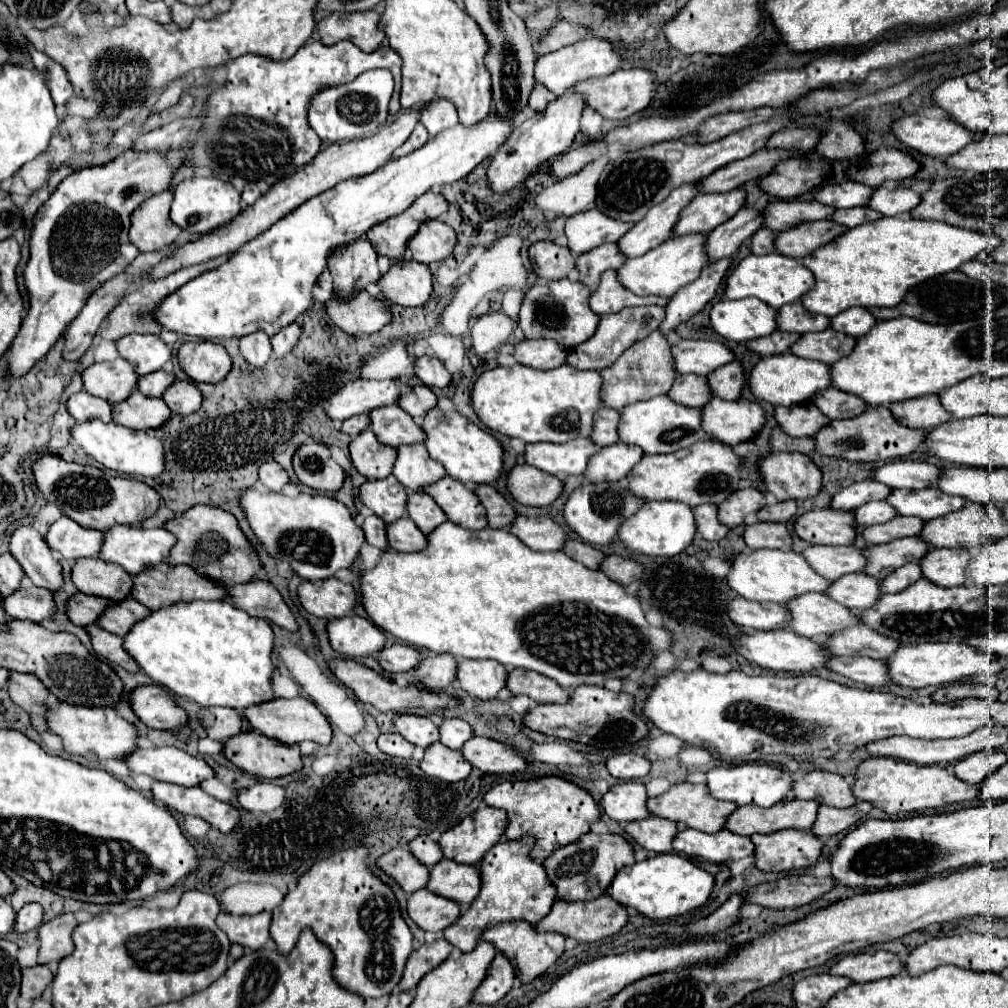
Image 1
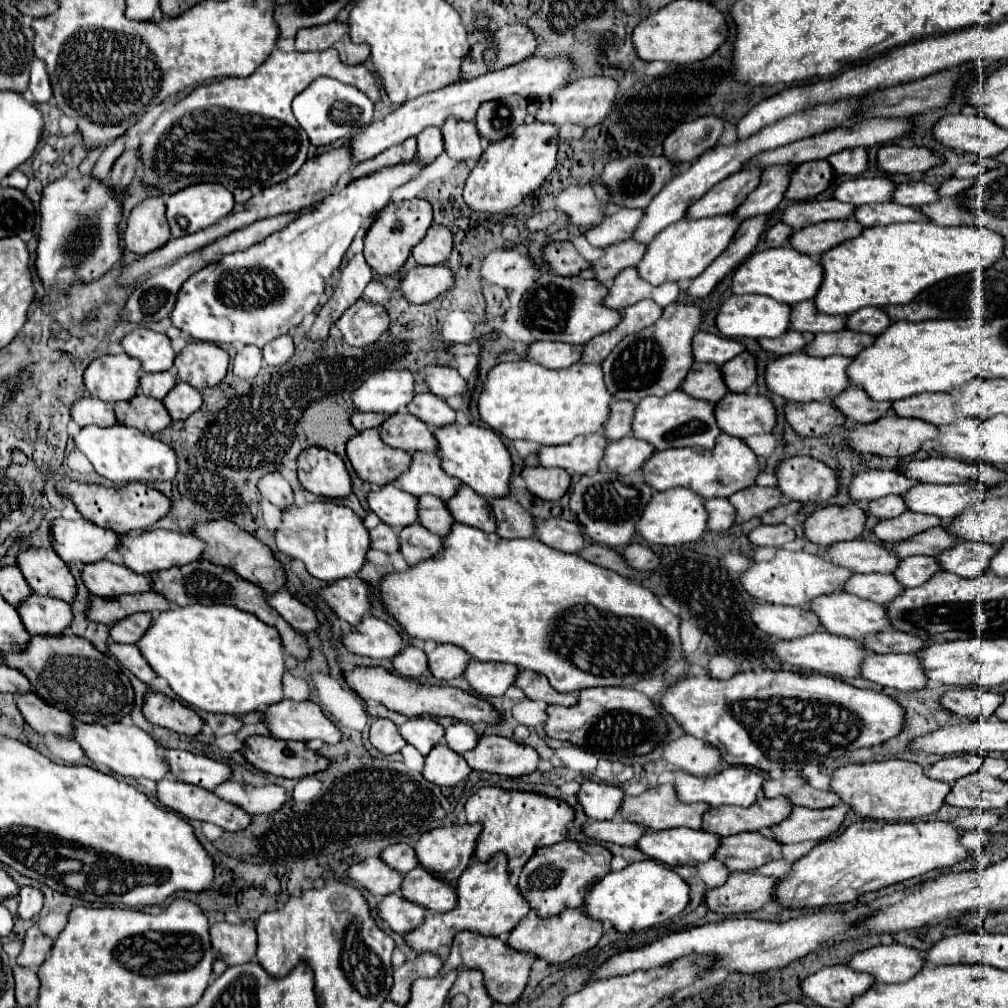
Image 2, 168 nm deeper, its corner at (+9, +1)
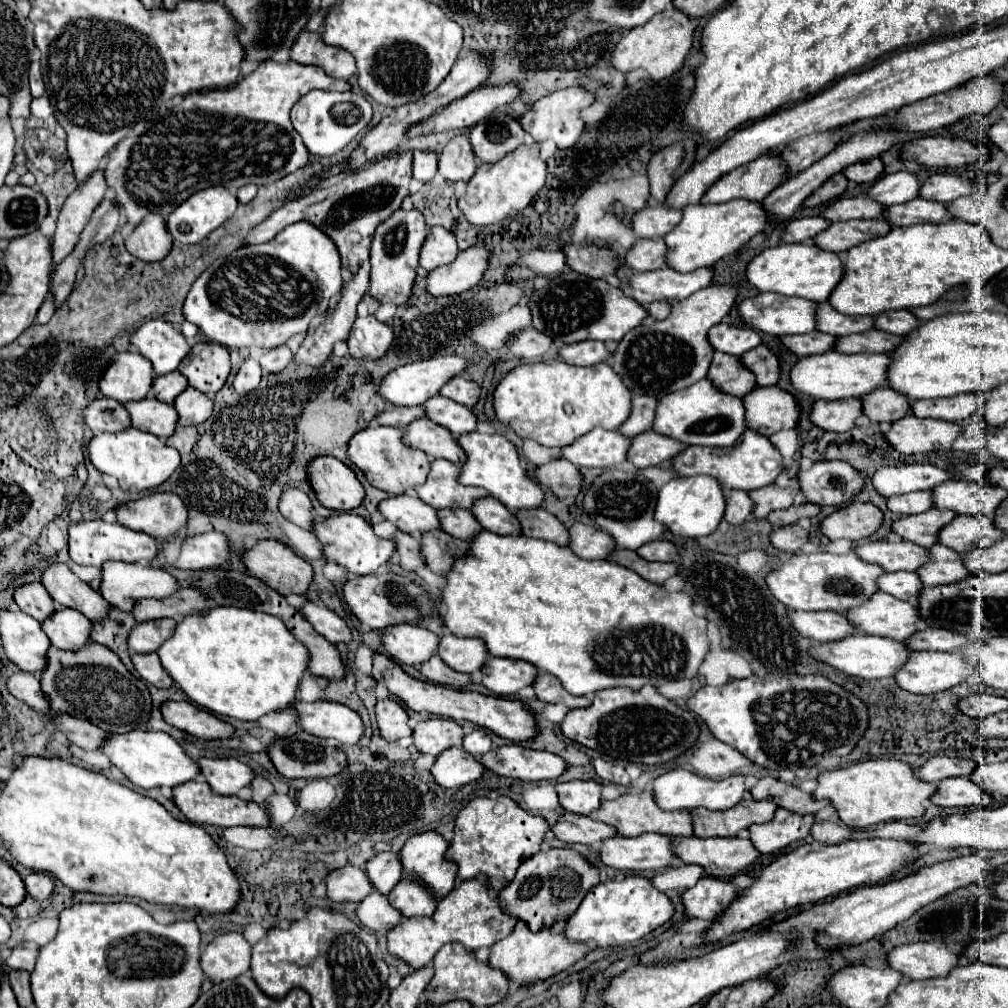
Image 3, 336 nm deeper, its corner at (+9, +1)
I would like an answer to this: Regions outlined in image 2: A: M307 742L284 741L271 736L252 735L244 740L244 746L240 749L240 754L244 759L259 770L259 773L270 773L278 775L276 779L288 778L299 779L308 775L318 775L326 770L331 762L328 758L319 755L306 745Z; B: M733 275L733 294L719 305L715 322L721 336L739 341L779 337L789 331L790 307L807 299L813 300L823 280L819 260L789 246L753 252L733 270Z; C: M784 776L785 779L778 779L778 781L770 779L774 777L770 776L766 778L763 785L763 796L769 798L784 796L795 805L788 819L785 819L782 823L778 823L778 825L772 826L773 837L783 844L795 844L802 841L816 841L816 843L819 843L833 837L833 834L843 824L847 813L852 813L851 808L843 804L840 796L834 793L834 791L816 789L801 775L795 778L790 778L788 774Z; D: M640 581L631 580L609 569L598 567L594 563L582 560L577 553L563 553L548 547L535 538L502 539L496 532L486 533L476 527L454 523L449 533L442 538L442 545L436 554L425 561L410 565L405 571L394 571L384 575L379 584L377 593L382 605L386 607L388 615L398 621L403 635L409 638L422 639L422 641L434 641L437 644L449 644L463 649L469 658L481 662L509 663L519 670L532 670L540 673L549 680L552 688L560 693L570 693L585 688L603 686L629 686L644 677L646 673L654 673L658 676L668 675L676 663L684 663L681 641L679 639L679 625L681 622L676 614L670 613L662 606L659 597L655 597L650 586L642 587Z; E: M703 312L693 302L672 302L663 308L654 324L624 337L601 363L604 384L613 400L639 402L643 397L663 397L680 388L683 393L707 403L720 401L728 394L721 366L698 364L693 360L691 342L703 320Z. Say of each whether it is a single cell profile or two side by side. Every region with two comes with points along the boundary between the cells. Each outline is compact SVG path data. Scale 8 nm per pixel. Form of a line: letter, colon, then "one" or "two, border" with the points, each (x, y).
A: one
B: two, border (732, 294), (753, 293), (766, 295), (790, 306)
C: two, border (842, 804), (817, 809), (800, 805), (795, 806)
D: one
E: two, border (695, 362), (681, 380), (680, 387)

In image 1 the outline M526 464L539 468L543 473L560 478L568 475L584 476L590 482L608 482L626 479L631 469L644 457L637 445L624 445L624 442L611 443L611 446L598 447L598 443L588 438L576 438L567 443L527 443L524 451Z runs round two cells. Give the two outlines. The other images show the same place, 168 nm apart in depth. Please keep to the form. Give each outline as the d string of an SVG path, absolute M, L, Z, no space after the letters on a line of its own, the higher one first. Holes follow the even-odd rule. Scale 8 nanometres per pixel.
M576 438L567 443L527 443L524 451L526 464L543 473L560 478L584 475L587 463L599 451L598 443L588 438Z
M620 441L611 443L611 446L600 447L591 457L583 476L590 482L626 479L643 457L643 450L637 445L624 445Z

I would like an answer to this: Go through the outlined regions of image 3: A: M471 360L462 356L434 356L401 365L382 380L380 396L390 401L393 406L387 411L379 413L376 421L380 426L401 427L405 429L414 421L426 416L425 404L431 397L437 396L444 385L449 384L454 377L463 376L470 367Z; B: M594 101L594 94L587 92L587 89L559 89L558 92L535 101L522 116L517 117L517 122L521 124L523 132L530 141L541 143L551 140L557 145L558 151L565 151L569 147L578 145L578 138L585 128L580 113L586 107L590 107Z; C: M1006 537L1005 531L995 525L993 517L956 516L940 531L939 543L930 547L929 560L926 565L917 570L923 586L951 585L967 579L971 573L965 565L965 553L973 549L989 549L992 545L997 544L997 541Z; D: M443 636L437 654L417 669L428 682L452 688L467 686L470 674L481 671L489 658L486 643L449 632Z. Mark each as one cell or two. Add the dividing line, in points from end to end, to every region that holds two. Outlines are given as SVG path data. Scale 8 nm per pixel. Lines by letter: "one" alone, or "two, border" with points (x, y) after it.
A: two, border (423, 405), (408, 406), (393, 406)
B: one
C: two, border (939, 543), (945, 544), (964, 554)
D: two, border (437, 653), (452, 668), (469, 674)

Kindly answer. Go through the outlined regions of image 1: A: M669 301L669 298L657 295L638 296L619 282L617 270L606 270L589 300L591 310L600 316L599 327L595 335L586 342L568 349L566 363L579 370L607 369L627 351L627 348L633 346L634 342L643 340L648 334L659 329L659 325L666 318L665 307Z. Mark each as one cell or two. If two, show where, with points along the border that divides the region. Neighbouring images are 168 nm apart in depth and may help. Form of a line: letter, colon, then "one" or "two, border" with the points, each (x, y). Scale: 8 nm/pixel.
A: two, border (664, 307), (658, 304), (630, 306), (600, 316)

